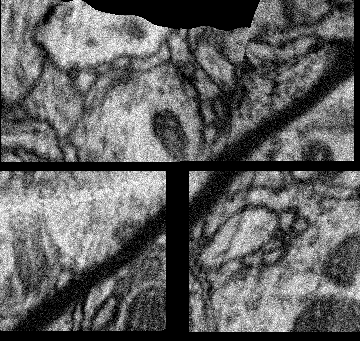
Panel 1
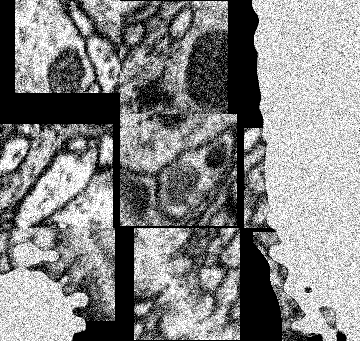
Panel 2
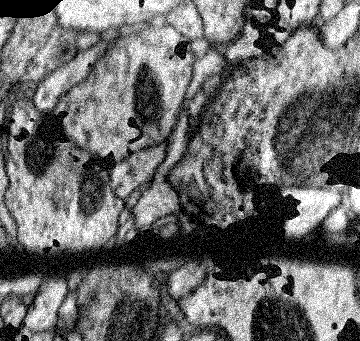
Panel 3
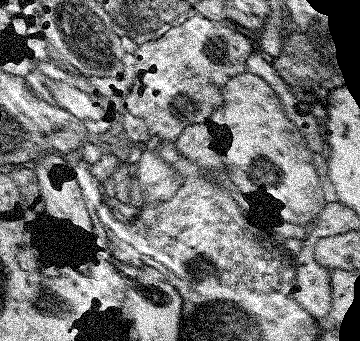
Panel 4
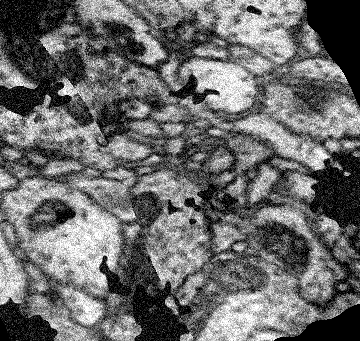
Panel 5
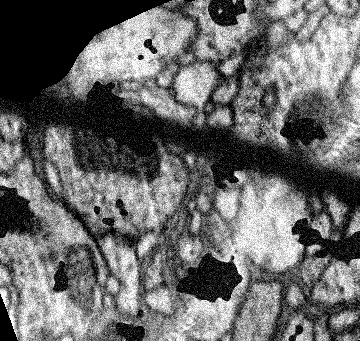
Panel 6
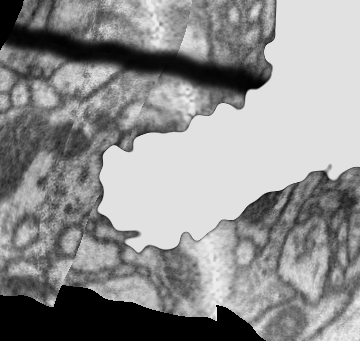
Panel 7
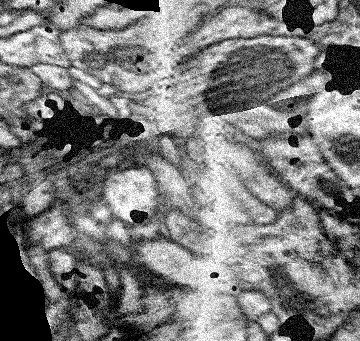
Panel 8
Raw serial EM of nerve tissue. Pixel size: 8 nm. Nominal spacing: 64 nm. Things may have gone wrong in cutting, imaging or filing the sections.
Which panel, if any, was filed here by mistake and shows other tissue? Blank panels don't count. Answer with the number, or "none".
none

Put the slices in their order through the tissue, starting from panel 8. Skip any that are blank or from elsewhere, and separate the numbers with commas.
8, 7, 2, 6, 5, 3, 4, 1

